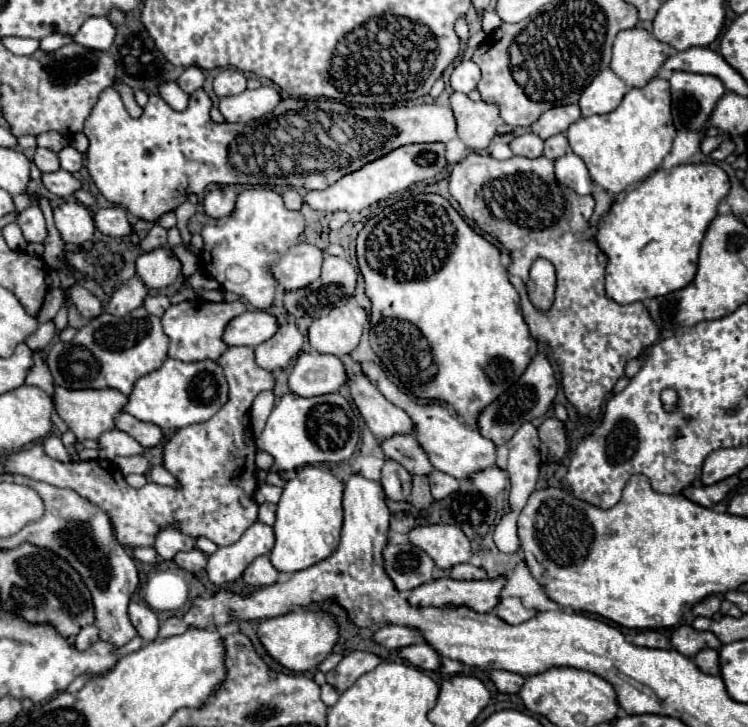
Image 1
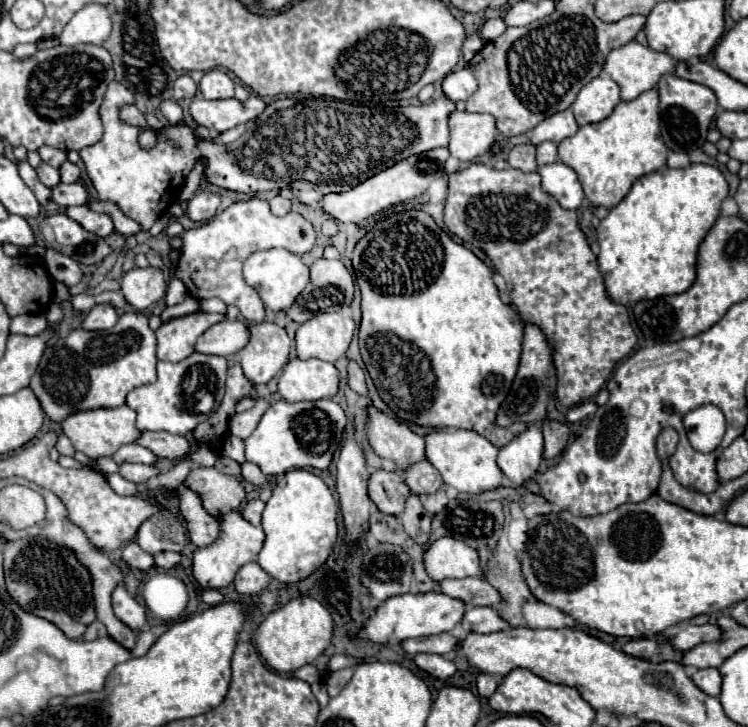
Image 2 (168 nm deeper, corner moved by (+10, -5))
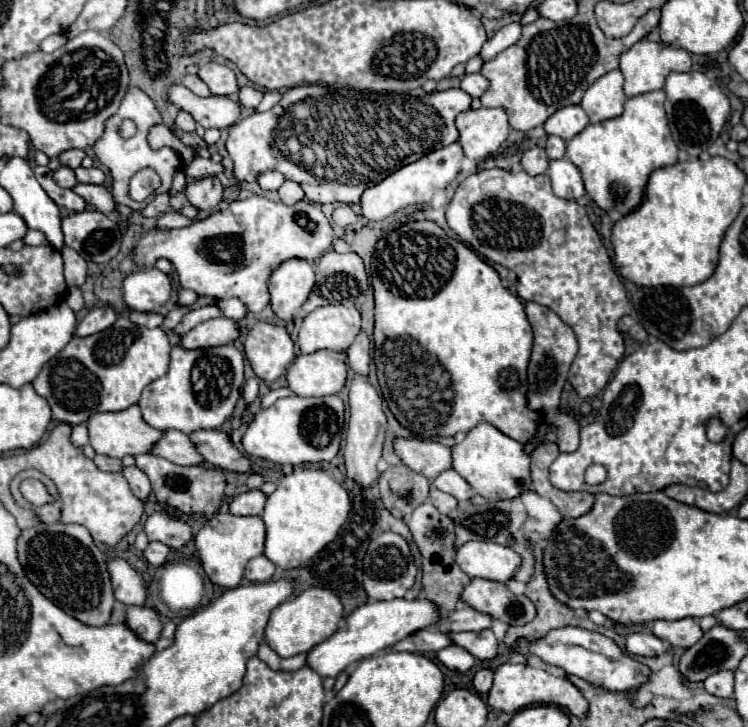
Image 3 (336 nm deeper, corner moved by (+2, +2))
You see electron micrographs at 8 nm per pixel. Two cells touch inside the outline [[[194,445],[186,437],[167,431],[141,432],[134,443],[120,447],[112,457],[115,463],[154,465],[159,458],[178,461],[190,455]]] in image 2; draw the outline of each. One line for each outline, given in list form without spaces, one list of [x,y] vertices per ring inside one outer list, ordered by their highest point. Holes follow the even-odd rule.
[[[167,431],[141,432],[141,437],[135,442],[150,449],[159,458],[175,461],[188,457],[194,447],[186,437]]]
[[[134,442],[120,447],[112,459],[118,465],[121,463],[154,465],[159,457],[152,453],[150,449]]]

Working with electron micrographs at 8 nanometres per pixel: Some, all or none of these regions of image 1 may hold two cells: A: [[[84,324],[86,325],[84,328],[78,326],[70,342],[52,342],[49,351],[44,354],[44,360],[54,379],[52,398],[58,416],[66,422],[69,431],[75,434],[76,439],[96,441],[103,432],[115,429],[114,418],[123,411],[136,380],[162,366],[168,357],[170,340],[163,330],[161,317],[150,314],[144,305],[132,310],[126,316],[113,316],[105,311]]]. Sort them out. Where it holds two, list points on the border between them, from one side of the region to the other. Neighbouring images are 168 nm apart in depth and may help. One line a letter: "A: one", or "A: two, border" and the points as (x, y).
A: two, border (55, 385), (70, 388), (114, 387), (127, 395)

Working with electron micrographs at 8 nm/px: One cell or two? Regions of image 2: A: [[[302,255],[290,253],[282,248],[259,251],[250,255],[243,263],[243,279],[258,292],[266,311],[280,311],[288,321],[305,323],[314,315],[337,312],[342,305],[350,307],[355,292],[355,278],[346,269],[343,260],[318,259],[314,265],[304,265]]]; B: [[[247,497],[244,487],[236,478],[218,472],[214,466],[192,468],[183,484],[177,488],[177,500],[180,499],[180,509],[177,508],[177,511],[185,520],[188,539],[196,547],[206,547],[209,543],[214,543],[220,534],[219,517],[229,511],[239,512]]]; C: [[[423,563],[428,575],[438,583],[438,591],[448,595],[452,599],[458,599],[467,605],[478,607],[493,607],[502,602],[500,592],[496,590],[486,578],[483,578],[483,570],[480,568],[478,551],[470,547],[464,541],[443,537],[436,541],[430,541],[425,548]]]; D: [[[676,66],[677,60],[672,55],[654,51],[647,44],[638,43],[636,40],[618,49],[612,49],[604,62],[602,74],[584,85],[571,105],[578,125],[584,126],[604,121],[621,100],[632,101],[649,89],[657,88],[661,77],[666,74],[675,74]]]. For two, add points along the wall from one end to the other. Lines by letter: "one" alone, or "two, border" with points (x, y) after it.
A: two, border (310, 265), (309, 280), (296, 300), (283, 314)
B: two, border (183, 483), (198, 495), (203, 508), (209, 514), (218, 518)
C: two, border (482, 576), (444, 578), (437, 582)
D: two, border (602, 73), (607, 74), (618, 85), (621, 99)

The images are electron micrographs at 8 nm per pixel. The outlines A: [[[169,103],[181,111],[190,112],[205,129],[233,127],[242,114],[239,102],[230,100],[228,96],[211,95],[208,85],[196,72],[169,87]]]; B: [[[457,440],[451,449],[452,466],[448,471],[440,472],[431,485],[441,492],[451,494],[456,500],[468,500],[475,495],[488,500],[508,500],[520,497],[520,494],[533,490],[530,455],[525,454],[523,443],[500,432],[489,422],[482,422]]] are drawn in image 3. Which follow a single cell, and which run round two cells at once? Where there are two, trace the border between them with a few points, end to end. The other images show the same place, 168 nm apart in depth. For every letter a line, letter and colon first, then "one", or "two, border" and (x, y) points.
A: two, border (180, 84), (185, 85), (200, 96), (210, 95)
B: two, border (451, 466), (463, 477), (475, 494)

